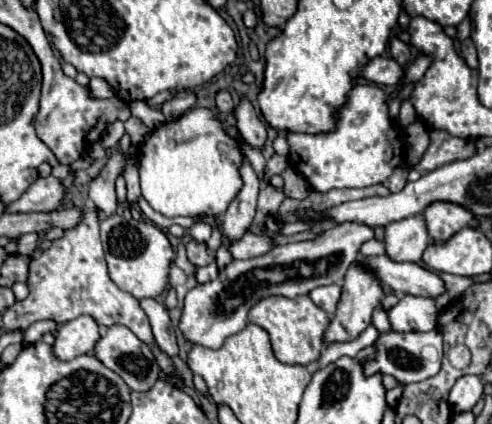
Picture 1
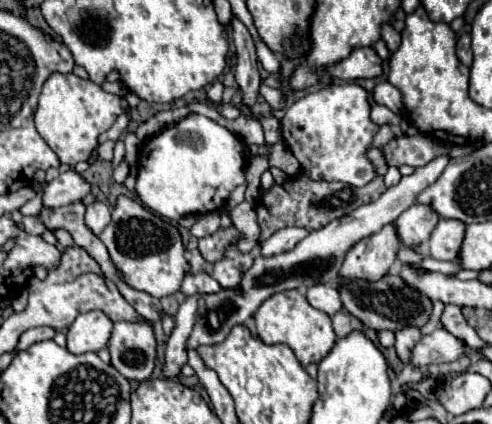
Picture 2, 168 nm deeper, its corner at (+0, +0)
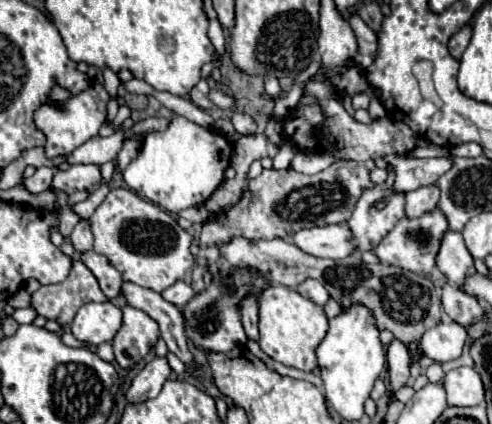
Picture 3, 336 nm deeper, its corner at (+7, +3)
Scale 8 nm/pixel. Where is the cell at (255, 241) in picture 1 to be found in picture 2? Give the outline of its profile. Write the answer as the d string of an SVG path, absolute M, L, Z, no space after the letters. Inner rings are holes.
M282 228L280 232L272 234L268 240L260 242L262 256L274 256L274 254L280 254L280 252L288 252L288 250L292 250L306 234L308 234L308 230L304 230L304 228Z

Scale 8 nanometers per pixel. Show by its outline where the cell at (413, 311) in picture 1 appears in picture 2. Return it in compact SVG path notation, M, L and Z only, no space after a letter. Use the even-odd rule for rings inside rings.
M404 326L402 330L396 330L396 350L398 356L404 362L404 356L408 356L408 352L412 350L412 344L416 344L420 340L420 328L418 326Z

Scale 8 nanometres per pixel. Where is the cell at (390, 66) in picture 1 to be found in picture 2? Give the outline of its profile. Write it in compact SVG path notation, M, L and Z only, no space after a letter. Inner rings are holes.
M360 48L352 52L350 58L328 68L332 78L340 80L360 80L360 78L378 78L384 72L384 60L376 54L374 48Z

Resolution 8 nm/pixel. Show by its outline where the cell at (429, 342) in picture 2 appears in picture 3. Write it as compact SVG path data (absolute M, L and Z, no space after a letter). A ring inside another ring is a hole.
M443 321L443 323L431 327L421 339L425 357L439 361L439 363L457 359L461 355L465 343L467 343L467 331L463 325L459 325L455 321Z

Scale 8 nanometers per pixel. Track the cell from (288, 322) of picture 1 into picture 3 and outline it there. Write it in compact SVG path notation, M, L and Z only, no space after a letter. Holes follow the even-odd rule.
M271 285L259 299L259 333L259 347L269 357L301 371L313 371L317 367L315 349L327 333L327 317L323 307L315 305L297 291L291 291L283 285Z

